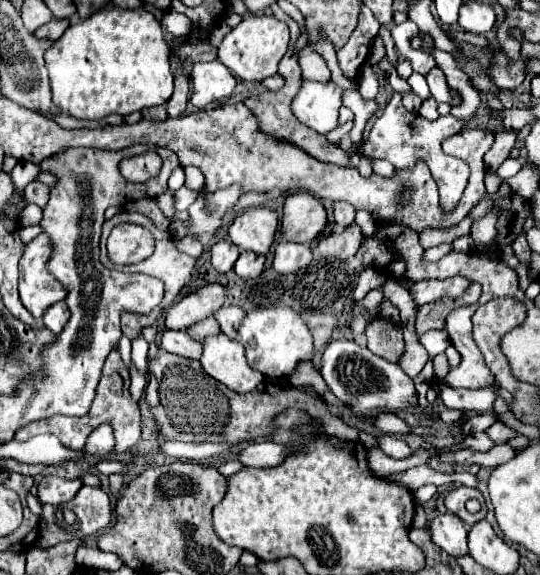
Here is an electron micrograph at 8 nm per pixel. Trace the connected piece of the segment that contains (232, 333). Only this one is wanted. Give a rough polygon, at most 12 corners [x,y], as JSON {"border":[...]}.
{"border":[[221,307],[213,315],[221,333],[235,339],[245,317],[241,307]]}

